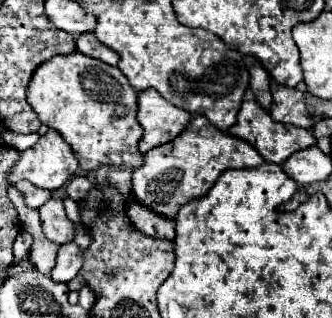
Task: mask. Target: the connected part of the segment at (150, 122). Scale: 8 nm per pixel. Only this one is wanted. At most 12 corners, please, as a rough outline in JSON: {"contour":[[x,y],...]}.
{"contour":[[155,89],[139,93],[139,151],[173,141],[191,115]]}

